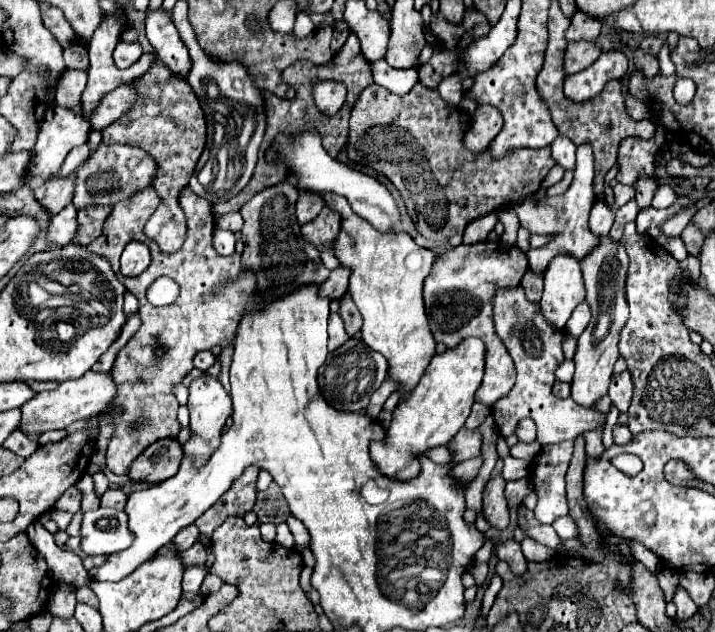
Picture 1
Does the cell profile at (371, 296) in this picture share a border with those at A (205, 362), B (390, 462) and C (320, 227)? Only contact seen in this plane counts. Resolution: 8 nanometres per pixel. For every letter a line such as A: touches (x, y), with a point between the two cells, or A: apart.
A: apart
B: touches (420, 377)
C: touches (339, 221)

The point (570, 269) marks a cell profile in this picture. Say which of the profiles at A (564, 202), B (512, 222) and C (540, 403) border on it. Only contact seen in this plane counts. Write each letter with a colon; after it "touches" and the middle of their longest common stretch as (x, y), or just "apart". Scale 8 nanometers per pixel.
A: touches (557, 257)
B: apart
C: touches (546, 320)

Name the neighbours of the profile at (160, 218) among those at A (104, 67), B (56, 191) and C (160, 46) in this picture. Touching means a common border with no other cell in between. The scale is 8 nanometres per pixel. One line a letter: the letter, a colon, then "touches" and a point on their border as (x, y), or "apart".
A: touches (145, 71)
B: apart
C: touches (169, 70)

